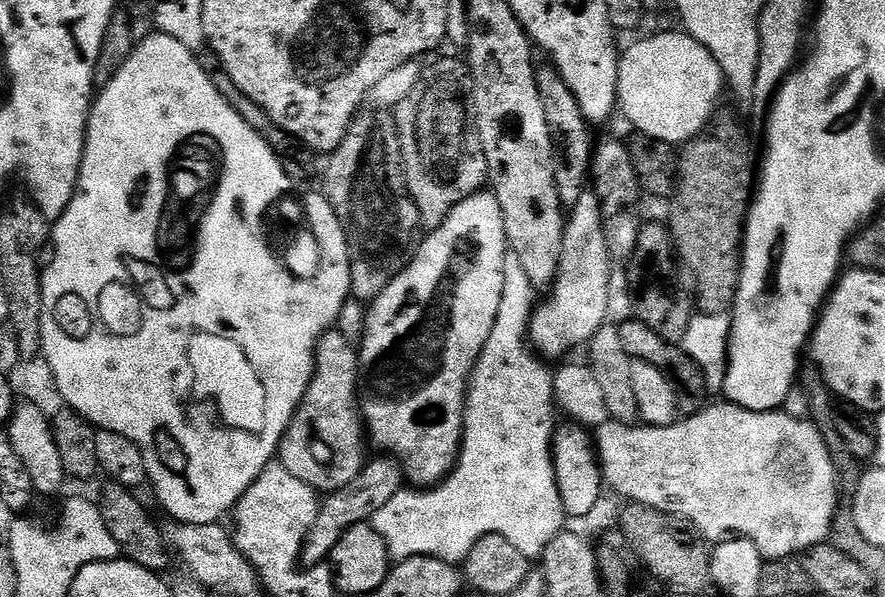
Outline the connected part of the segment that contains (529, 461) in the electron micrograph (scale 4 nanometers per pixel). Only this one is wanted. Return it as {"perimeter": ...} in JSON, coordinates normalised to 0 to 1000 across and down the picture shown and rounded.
{"perimeter":[[[577,425],[571,429],[567,506],[558,553],[554,553],[554,566],[549,566],[549,580],[531,631],[524,672],[524,729],[514,784],[496,811],[482,821],[466,821],[470,824],[453,821],[432,854],[419,859],[418,876],[436,908],[444,940],[489,931],[519,946],[531,928],[536,908],[554,894],[572,901],[572,908],[577,908],[598,935],[610,935],[619,910],[638,883],[640,859],[624,779],[624,695],[629,695],[631,683],[624,662],[625,625],[621,616],[619,623],[620,611],[599,581],[601,494],[603,484],[599,466],[594,466],[594,452],[590,452],[590,439]]]}

